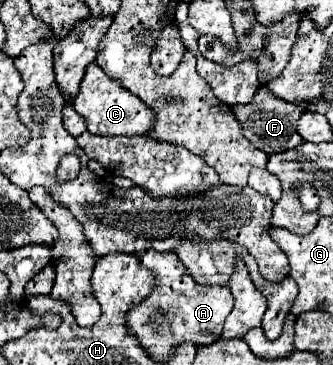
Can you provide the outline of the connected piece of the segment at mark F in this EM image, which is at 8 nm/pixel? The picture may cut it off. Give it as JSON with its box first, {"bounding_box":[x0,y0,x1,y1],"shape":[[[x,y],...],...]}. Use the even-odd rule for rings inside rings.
{"bounding_box":[232,86,302,154],"shape":[[[260,86],[258,92],[254,94],[254,100],[244,106],[234,106],[232,108],[234,118],[238,120],[242,134],[246,140],[250,140],[256,148],[260,148],[266,154],[278,154],[290,148],[296,148],[302,144],[302,136],[296,132],[296,122],[302,114],[302,110],[294,104],[286,104],[286,100],[278,100],[274,94],[268,92],[266,86]]]}

